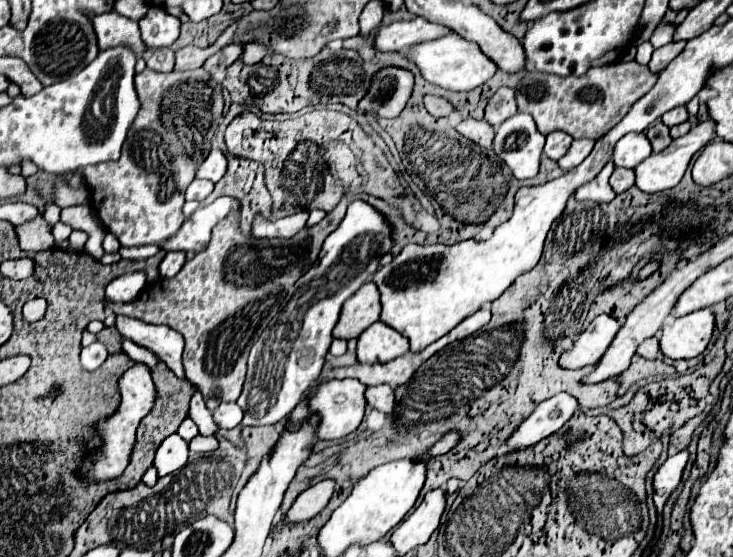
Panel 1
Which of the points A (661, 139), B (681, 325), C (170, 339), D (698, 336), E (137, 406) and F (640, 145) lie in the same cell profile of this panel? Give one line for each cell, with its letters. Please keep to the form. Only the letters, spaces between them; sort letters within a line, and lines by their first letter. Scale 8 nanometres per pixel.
A
B D
C
E
F

